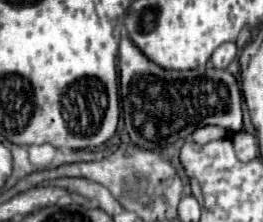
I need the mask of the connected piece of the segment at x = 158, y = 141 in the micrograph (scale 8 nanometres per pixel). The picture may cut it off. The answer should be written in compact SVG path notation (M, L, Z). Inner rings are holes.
M123 35L119 41L119 87L123 121L131 141L143 149L165 149L167 145L191 137L195 129L217 125L229 135L243 131L241 91L229 71L209 67L209 71L163 69L143 55L143 51Z

